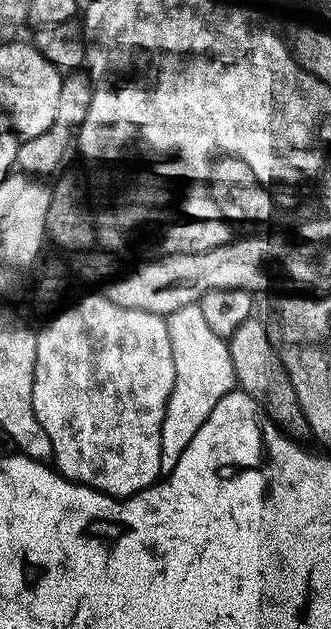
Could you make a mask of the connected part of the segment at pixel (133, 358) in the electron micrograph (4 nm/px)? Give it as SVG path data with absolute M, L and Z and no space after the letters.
M97 293L97 295L85 295L78 303L63 308L45 328L37 331L35 375L31 401L37 421L43 427L43 433L47 433L47 437L51 441L52 462L61 469L69 467L67 478L72 483L82 483L85 487L93 487L96 491L102 491L104 495L128 497L158 482L161 475L159 453L161 452L163 413L167 409L167 401L171 397L171 389L174 385L175 363L171 357L171 341L167 338L167 325L163 315L143 313L139 309L123 309L123 305L115 305L104 293Z

